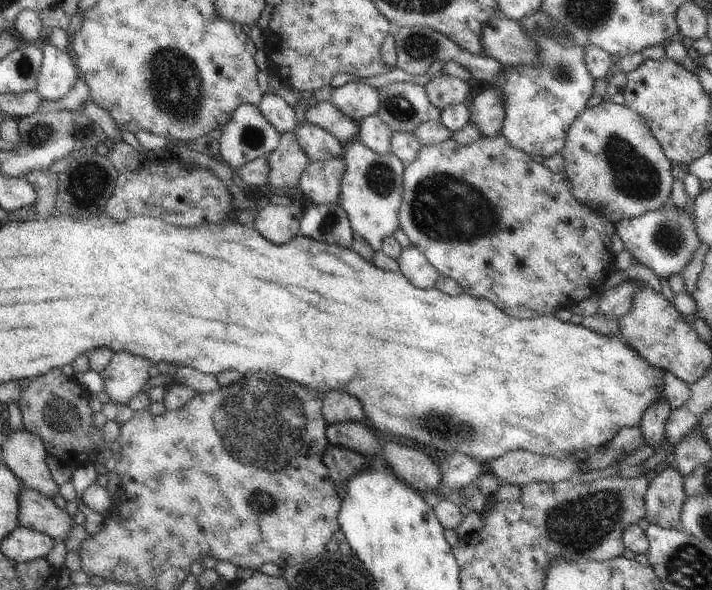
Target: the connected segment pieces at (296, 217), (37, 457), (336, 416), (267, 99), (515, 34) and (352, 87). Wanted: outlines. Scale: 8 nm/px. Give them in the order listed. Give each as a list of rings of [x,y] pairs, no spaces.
[[[293,202],[288,206],[267,205],[260,209],[254,228],[272,244],[286,244],[299,234],[304,208]]]
[[[24,428],[11,432],[2,446],[3,463],[22,481],[22,486],[52,499],[59,492],[46,464],[46,447],[38,435]]]
[[[332,392],[323,400],[322,416],[328,425],[338,423],[366,423],[366,416],[362,412],[362,406],[356,398],[344,394],[344,392]]]
[[[274,92],[264,94],[259,104],[260,112],[270,124],[281,134],[296,132],[299,126],[296,108],[288,105],[282,97]]]
[[[496,16],[481,28],[481,50],[488,57],[496,59],[502,66],[506,65],[539,65],[537,62],[537,47],[523,31],[522,25],[514,19]]]
[[[349,82],[341,87],[336,87],[331,92],[329,101],[347,119],[355,123],[362,122],[367,116],[376,115],[381,105],[379,87],[360,82]]]

